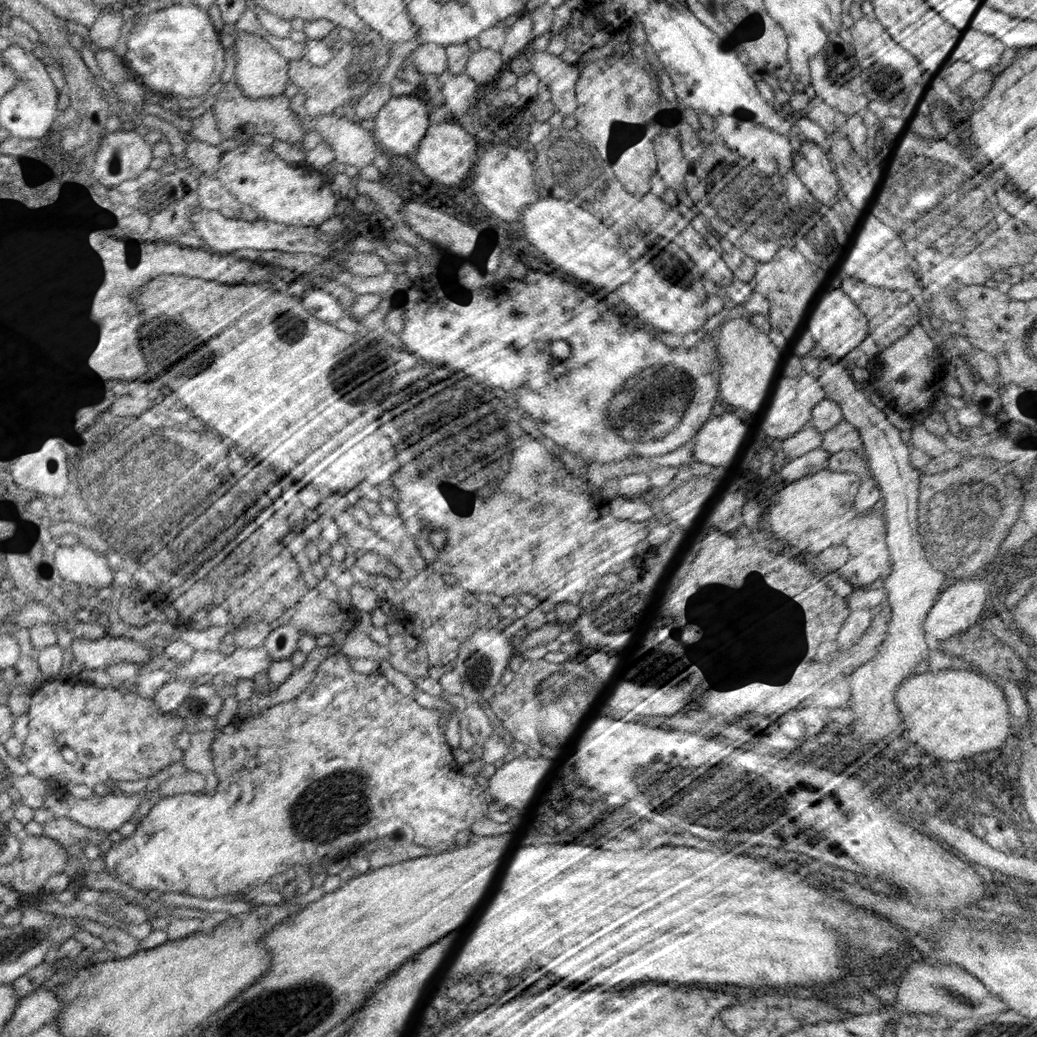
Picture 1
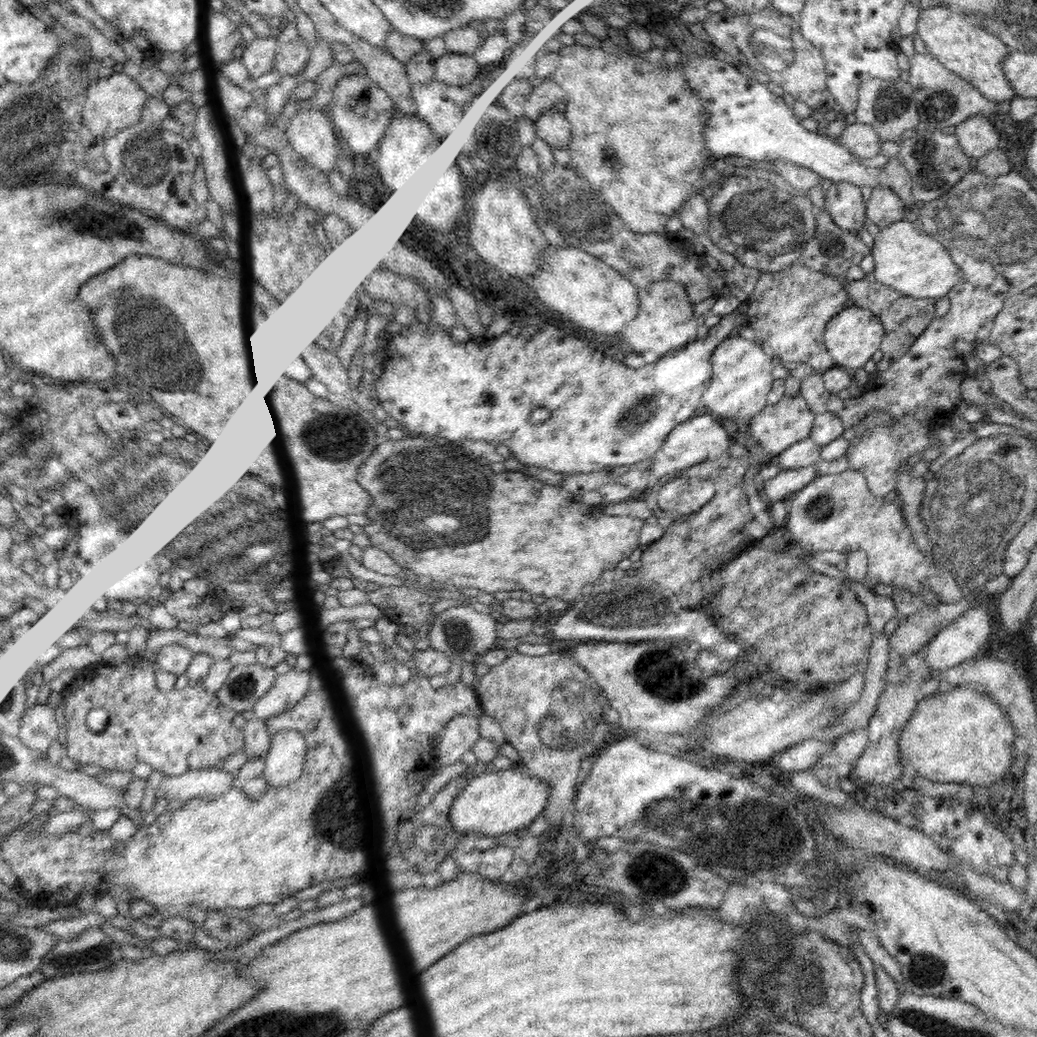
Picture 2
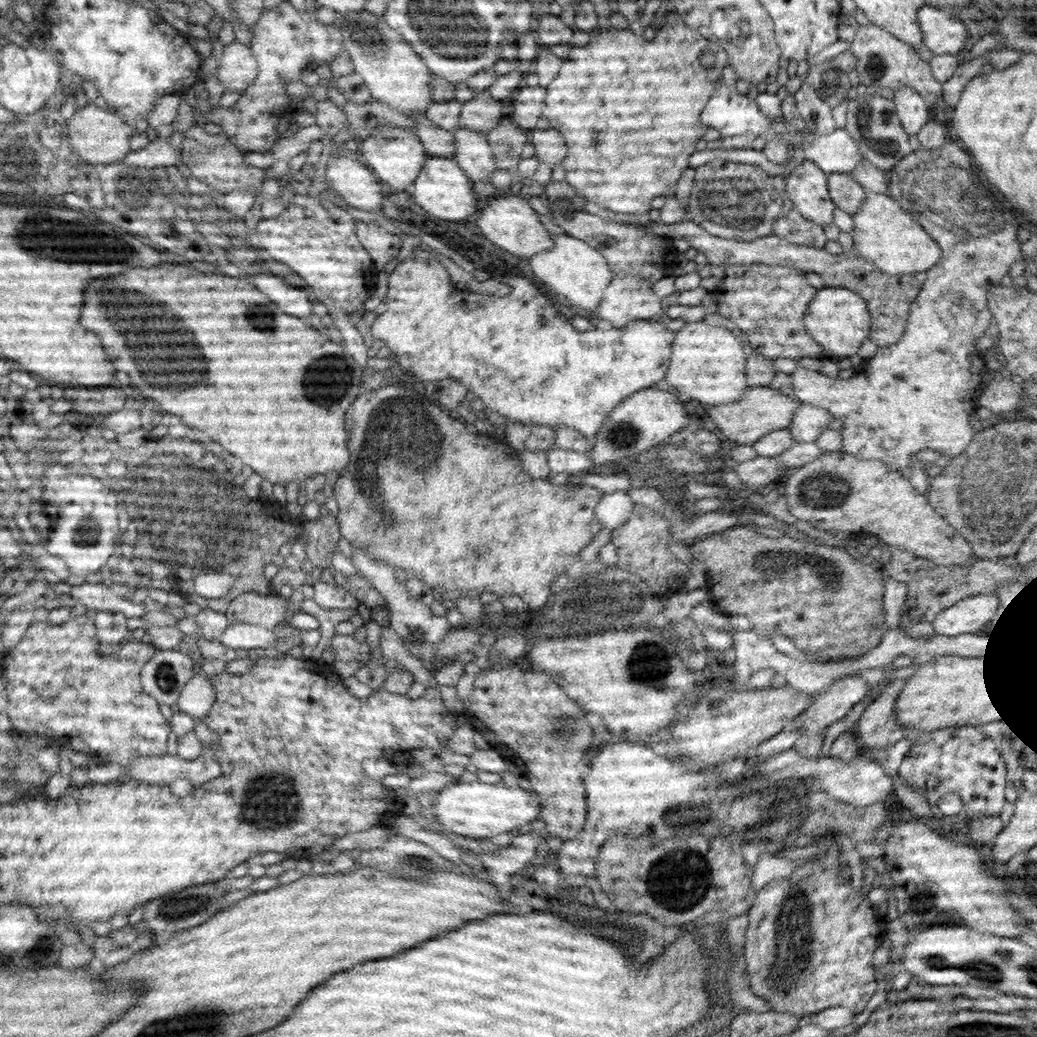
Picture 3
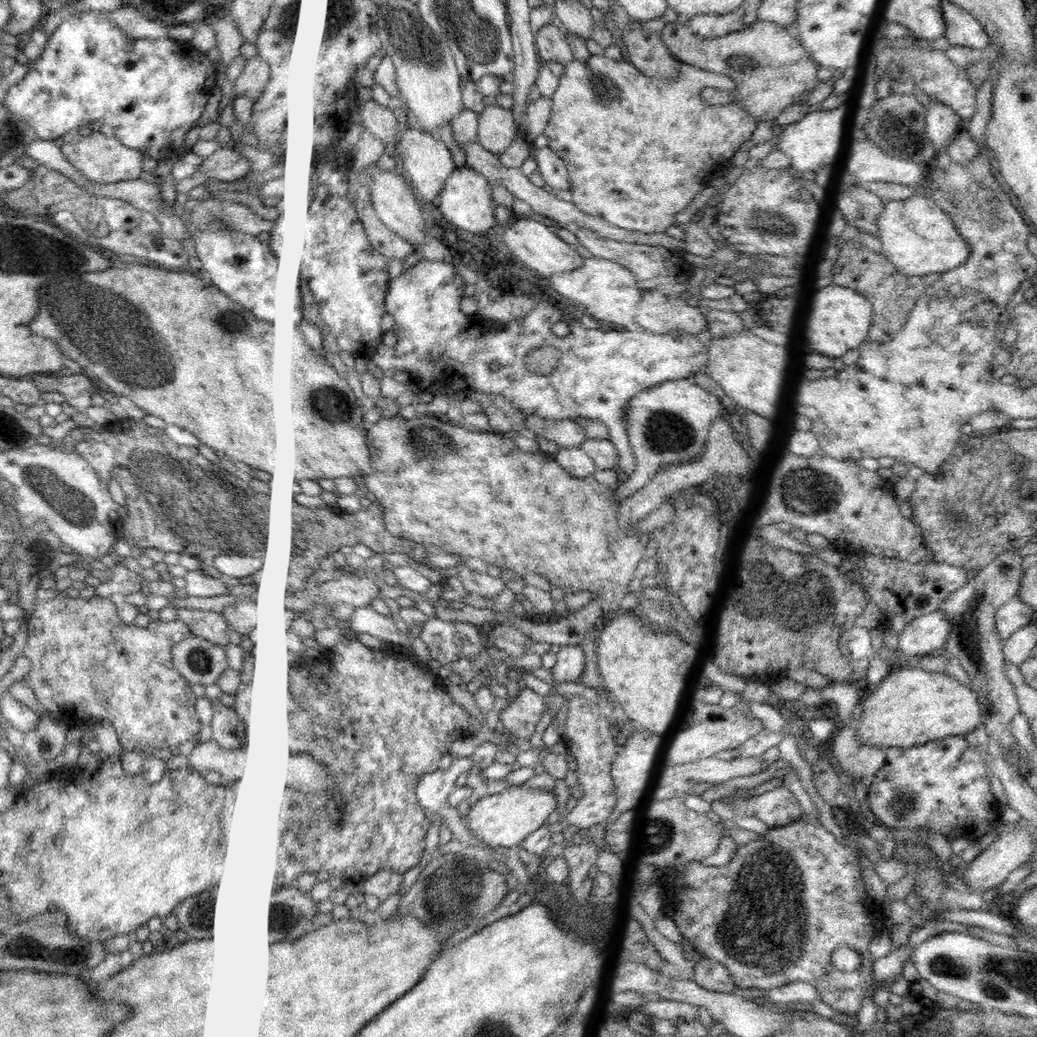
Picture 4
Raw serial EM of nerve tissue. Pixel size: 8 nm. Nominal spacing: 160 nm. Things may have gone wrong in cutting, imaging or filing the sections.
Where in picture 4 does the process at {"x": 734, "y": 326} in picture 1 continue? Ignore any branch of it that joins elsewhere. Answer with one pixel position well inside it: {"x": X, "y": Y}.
{"x": 758, "y": 373}

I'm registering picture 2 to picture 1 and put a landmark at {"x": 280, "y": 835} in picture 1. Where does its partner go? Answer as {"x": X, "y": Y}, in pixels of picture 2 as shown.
{"x": 324, "y": 831}

